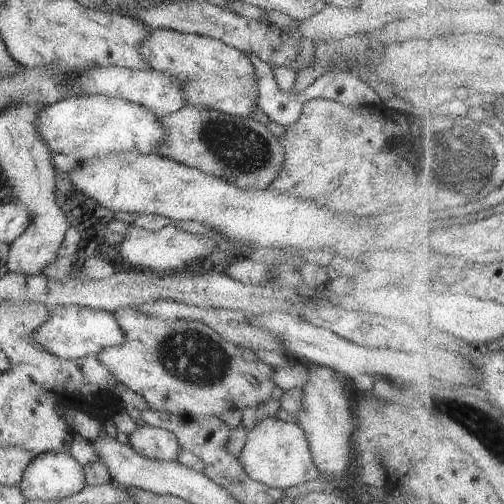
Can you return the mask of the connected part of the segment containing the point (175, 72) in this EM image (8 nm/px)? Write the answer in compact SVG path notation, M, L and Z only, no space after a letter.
M154 29L140 43L139 52L152 69L170 73L181 82L181 93L188 105L241 117L249 117L250 112L259 108L257 104L259 87L254 68L247 54L237 48L199 34L181 33L176 29Z

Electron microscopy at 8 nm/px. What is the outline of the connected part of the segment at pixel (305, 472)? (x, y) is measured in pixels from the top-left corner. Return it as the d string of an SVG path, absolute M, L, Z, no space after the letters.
M272 415L260 420L247 432L246 442L237 459L255 481L283 491L321 477L318 467L313 463L306 433L299 424Z

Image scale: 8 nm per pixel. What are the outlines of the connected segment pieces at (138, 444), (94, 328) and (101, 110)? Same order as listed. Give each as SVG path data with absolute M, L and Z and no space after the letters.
M150 425L137 426L128 442L139 455L159 461L176 461L182 449L173 432Z
M58 305L50 310L50 318L43 322L33 333L32 340L52 353L66 360L96 355L106 347L121 345L126 337L111 311L91 309L80 305Z
M86 95L60 99L55 104L44 107L38 114L39 138L44 141L52 153L62 153L73 160L85 161L92 157L101 157L111 152L156 153L155 150L165 139L165 128L161 120L146 107L104 95Z

